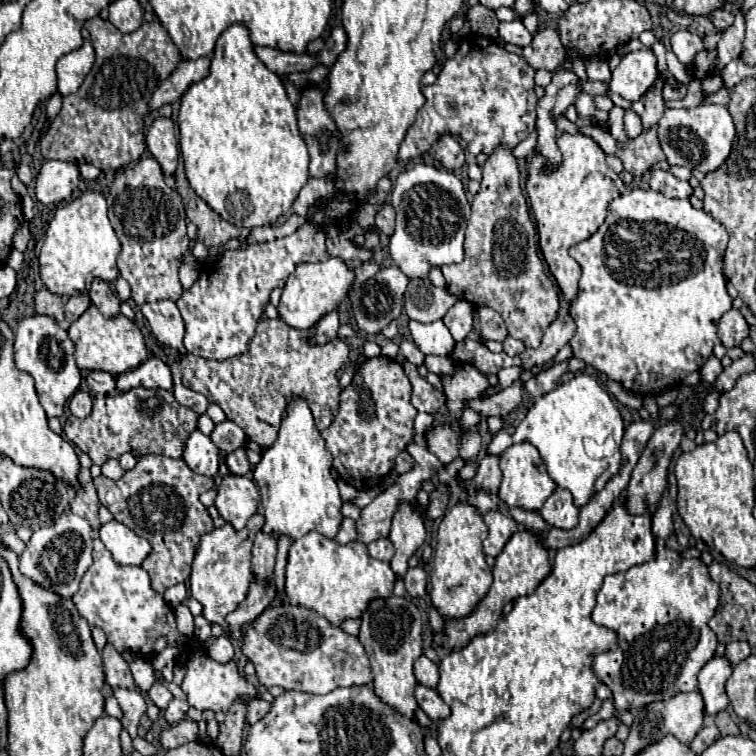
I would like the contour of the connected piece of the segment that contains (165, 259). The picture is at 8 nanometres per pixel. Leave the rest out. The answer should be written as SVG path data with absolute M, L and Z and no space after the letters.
M143 157L135 165L121 169L109 187L107 203L111 225L123 245L119 273L131 285L133 301L137 305L159 299L177 301L183 293L177 271L183 263L183 253L189 247L189 237L185 233L181 197L165 183L159 163L153 157Z

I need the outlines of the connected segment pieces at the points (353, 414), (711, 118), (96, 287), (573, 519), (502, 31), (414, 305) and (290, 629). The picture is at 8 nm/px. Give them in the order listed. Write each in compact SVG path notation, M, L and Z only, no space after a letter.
M379 355L365 359L365 363L359 365L351 385L341 391L341 405L331 427L321 433L327 449L333 455L333 467L345 483L351 483L359 491L371 489L393 469L395 457L405 449L409 441L413 441L413 419L417 415L417 409L411 405L411 394L412 386L401 363Z
M699 105L691 109L667 109L657 123L659 143L663 147L669 165L681 165L697 169L701 173L715 171L731 151L731 141L735 137L735 125L727 107L723 105Z
M95 279L91 283L89 297L91 297L93 305L97 305L105 317L115 317L119 313L119 303L121 301L117 299L117 295L111 291L111 287L105 281Z
M561 487L545 501L541 509L543 519L551 527L561 527L561 529L573 529L579 521L579 507L575 507L571 493L563 491Z
M515 19L511 23L501 23L499 25L499 37L505 39L507 43L513 43L517 47L527 47L531 45L531 35L521 23L521 19Z
M411 279L405 291L405 313L409 319L431 323L443 319L447 309L457 301L445 287L435 287L429 279Z
M273 603L259 617L255 617L243 631L241 651L247 661L255 665L261 685L305 691L329 693L337 687L367 685L373 681L369 657L355 635L333 627L317 611L291 603Z

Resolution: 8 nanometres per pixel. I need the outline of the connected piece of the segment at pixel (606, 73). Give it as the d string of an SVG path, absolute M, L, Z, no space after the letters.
M587 59L585 61L585 69L587 69L587 77L589 79L609 79L611 71L607 67L605 61L597 61L597 59Z

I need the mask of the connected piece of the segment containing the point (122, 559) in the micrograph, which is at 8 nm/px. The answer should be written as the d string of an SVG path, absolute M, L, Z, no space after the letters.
M109 521L99 527L99 539L111 551L119 565L141 565L149 555L151 545L147 539L135 535L129 527L119 521Z

